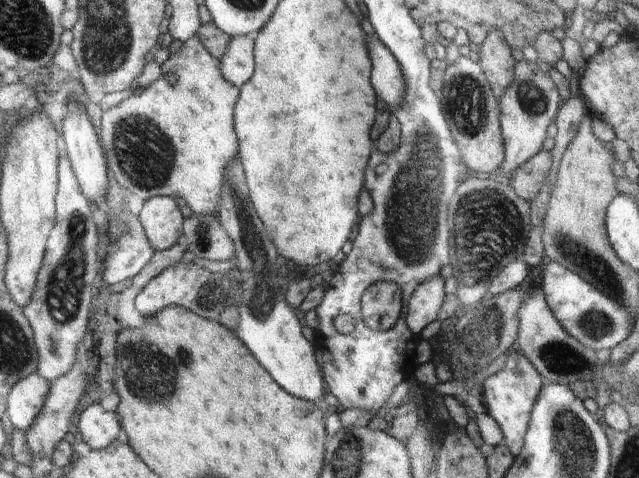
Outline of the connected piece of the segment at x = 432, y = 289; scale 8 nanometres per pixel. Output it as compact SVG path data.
M440 276L431 277L424 281L416 292L408 299L405 305L405 313L407 315L406 322L408 328L420 337L423 328L426 328L428 322L436 320L443 306L444 300L444 279Z

